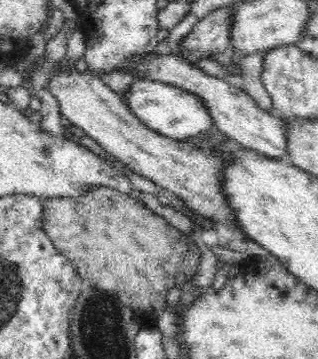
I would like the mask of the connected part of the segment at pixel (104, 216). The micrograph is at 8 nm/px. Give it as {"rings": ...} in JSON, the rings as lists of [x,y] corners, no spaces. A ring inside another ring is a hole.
{"rings":[[[97,185],[83,190],[83,194],[77,196],[77,198],[69,198],[67,196],[65,198],[47,198],[42,200],[44,207],[43,229],[45,229],[45,232],[47,232],[47,235],[49,235],[53,244],[57,247],[59,253],[66,256],[72,263],[75,263],[77,274],[79,274],[83,280],[89,281],[89,283],[98,290],[105,290],[105,292],[127,298],[127,306],[131,306],[131,308],[137,310],[137,312],[143,310],[149,318],[151,318],[151,316],[153,316],[153,318],[161,316],[167,308],[167,295],[169,294],[169,291],[175,287],[183,288],[183,286],[190,282],[192,280],[191,278],[197,274],[197,270],[199,270],[199,260],[201,260],[201,253],[199,252],[197,244],[191,239],[191,236],[186,235],[177,228],[171,226],[165,218],[157,216],[157,214],[149,210],[149,208],[146,208],[144,203],[132,194],[119,193],[117,190],[108,187],[99,187]]]}

